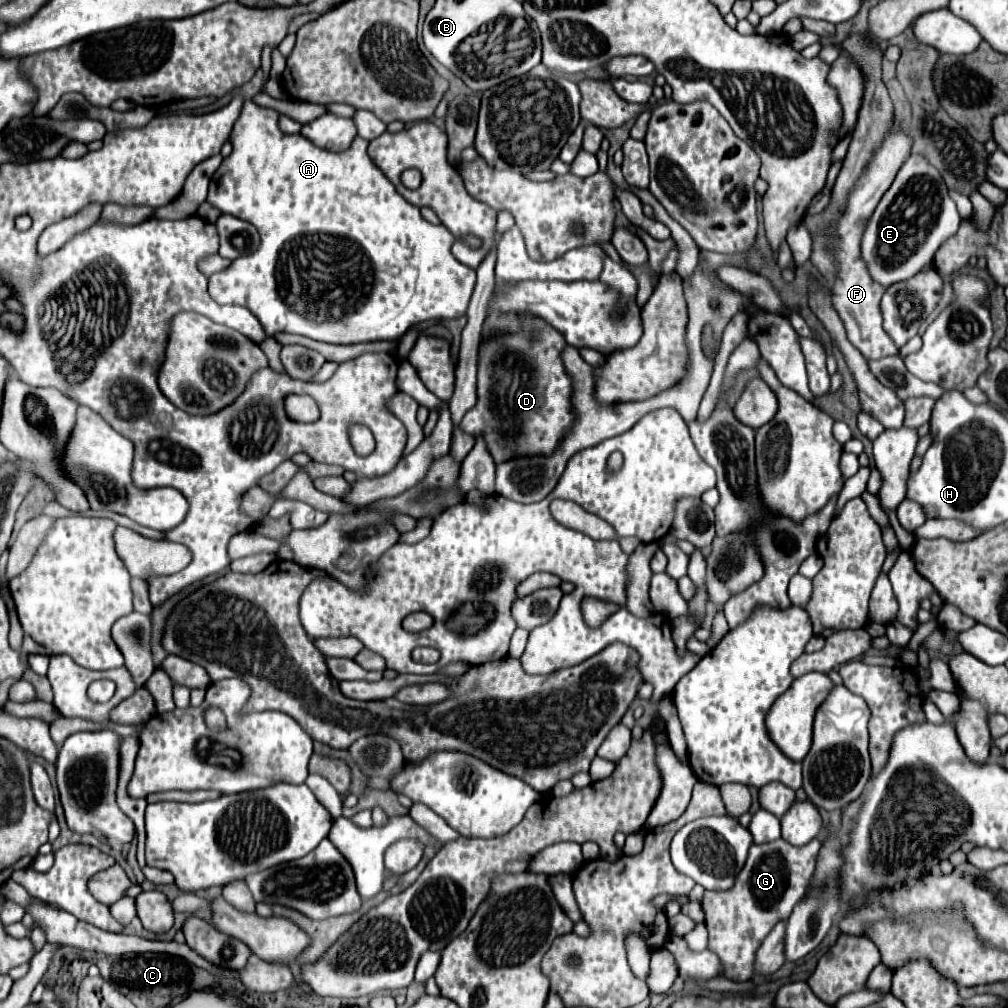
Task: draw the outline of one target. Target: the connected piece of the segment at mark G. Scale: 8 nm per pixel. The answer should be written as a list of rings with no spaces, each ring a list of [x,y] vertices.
[[[775,839],[763,845],[751,845],[747,861],[735,879],[731,891],[705,891],[703,893],[703,911],[705,925],[709,931],[709,949],[723,959],[723,977],[731,981],[749,981],[755,973],[755,949],[781,919],[787,919],[793,907],[805,895],[805,889],[811,883],[815,857],[819,853],[819,839],[809,841],[807,845],[795,847],[783,839]]]

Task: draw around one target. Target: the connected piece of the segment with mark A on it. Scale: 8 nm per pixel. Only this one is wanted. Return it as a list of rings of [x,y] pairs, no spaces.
[[[245,101],[241,107],[241,113],[239,113],[239,119],[233,125],[231,139],[229,139],[233,145],[233,153],[223,161],[223,165],[217,169],[217,173],[211,179],[207,201],[213,207],[217,207],[221,213],[229,213],[243,221],[253,223],[261,235],[261,245],[255,253],[243,255],[243,257],[231,261],[231,265],[227,269],[213,273],[209,277],[209,295],[217,303],[231,303],[231,305],[247,307],[255,317],[259,317],[259,323],[263,325],[267,337],[273,337],[275,333],[285,331],[285,333],[305,335],[309,339],[323,341],[323,343],[337,343],[337,345],[369,343],[369,341],[397,341],[409,327],[413,327],[417,323],[431,321],[431,319],[447,321],[447,319],[457,319],[457,317],[465,315],[473,287],[475,287],[475,271],[471,267],[465,267],[451,255],[451,245],[455,243],[455,237],[447,231],[447,227],[431,225],[429,221],[423,221],[419,207],[407,203],[395,191],[395,185],[375,167],[375,163],[371,163],[371,159],[367,155],[369,141],[355,137],[355,141],[351,143],[349,149],[333,153],[333,151],[325,151],[325,149],[311,145],[311,141],[301,135],[283,133],[277,127],[277,119],[279,119],[279,113],[275,109],[263,109],[263,107],[255,105],[253,101]]]

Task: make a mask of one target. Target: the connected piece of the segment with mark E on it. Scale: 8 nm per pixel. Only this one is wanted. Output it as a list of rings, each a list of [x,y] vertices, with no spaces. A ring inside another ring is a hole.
[[[911,155],[895,175],[891,189],[887,189],[883,201],[879,201],[863,231],[861,253],[863,261],[867,261],[867,271],[871,271],[871,277],[883,287],[911,279],[933,261],[939,245],[955,235],[959,223],[961,215],[949,197],[941,173],[921,155]]]

